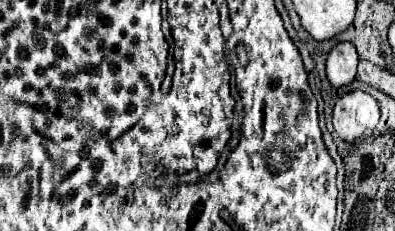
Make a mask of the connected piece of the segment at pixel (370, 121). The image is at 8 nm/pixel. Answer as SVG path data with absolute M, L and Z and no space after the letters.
M355 90L343 94L333 108L335 132L345 142L355 142L359 138L371 136L379 120L379 104L367 92Z

